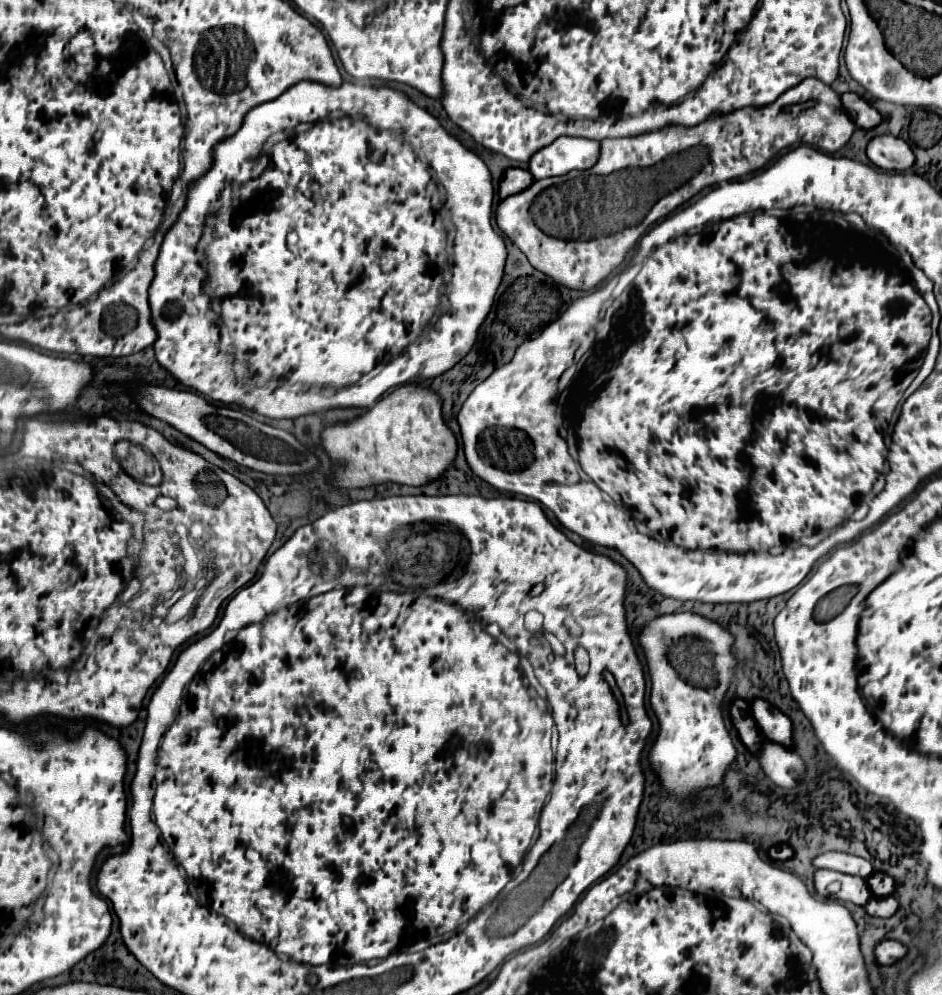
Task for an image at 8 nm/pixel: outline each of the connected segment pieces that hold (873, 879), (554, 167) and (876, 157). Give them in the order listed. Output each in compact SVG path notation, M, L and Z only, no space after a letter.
M873 872L867 878L867 884L875 896L891 896L895 892L895 880L885 872Z
M561 136L547 148L533 154L529 162L529 172L539 178L551 178L551 176L563 176L571 170L587 170L593 168L599 160L599 148L601 144L597 140L579 140Z
M891 134L873 138L867 146L867 156L875 166L883 170L897 170L897 172L911 168L915 162L915 156L909 144Z

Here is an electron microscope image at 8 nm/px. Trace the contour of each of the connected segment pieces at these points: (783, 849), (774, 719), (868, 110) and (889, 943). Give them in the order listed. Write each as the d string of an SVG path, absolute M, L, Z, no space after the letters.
M780 844L769 849L769 856L773 861L785 861L793 856L793 849L788 844Z
M765 700L753 702L753 716L759 722L759 728L767 740L771 740L775 744L783 744L783 748L791 748L791 720L789 720L789 716L785 716L781 710L777 710L775 706L771 706Z
M843 94L841 100L843 100L845 112L851 116L851 120L859 128L871 130L871 128L881 124L881 114L873 106L869 106L863 98L859 98L857 94Z
M883 940L877 948L875 948L875 956L877 956L877 962L879 964L895 964L897 960L905 958L907 956L907 946L897 942L897 940Z

